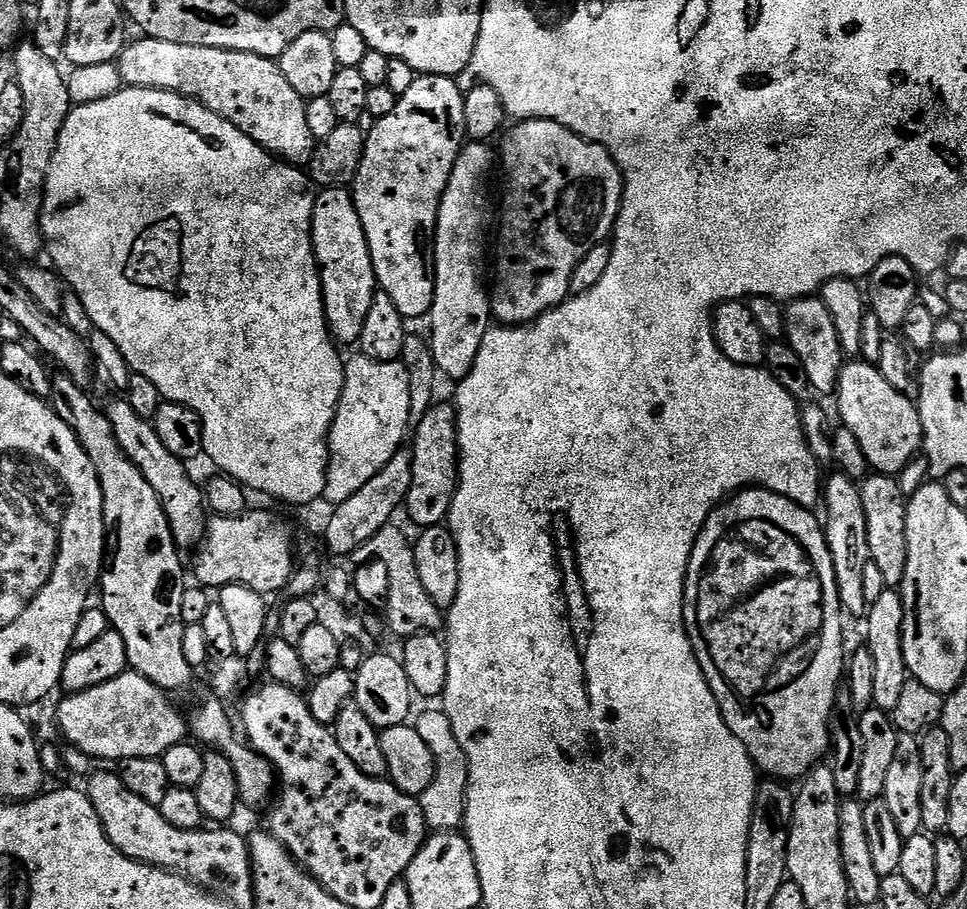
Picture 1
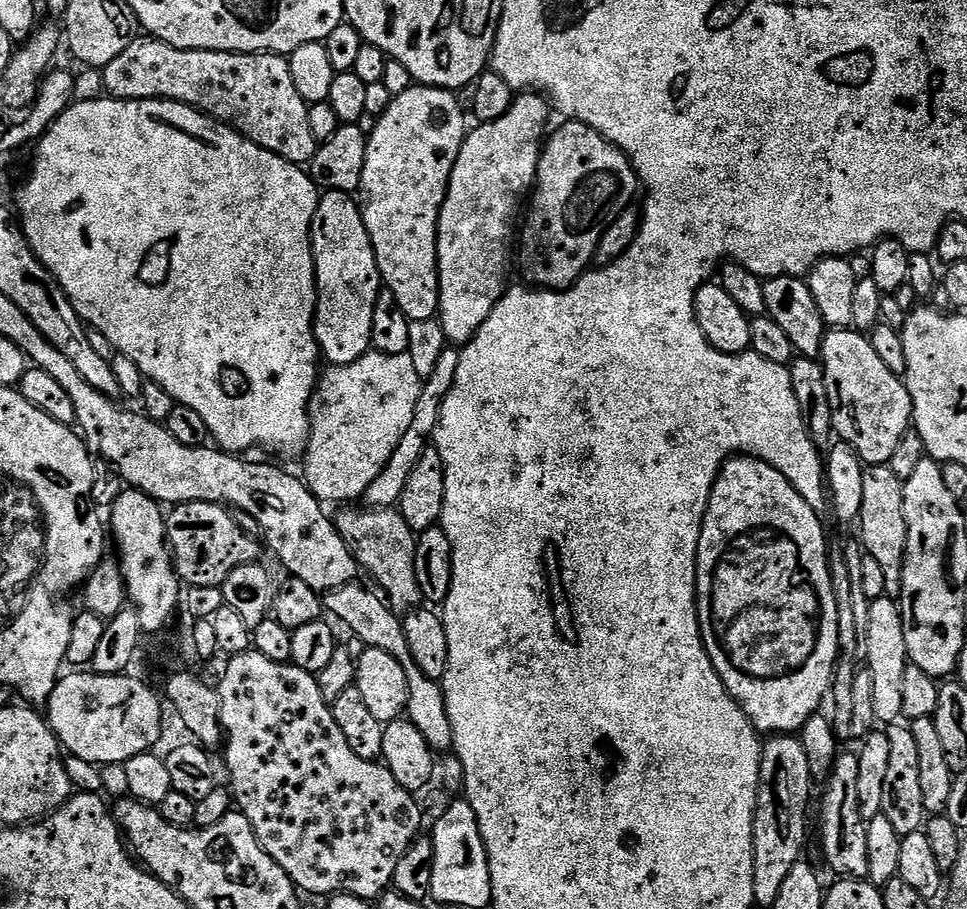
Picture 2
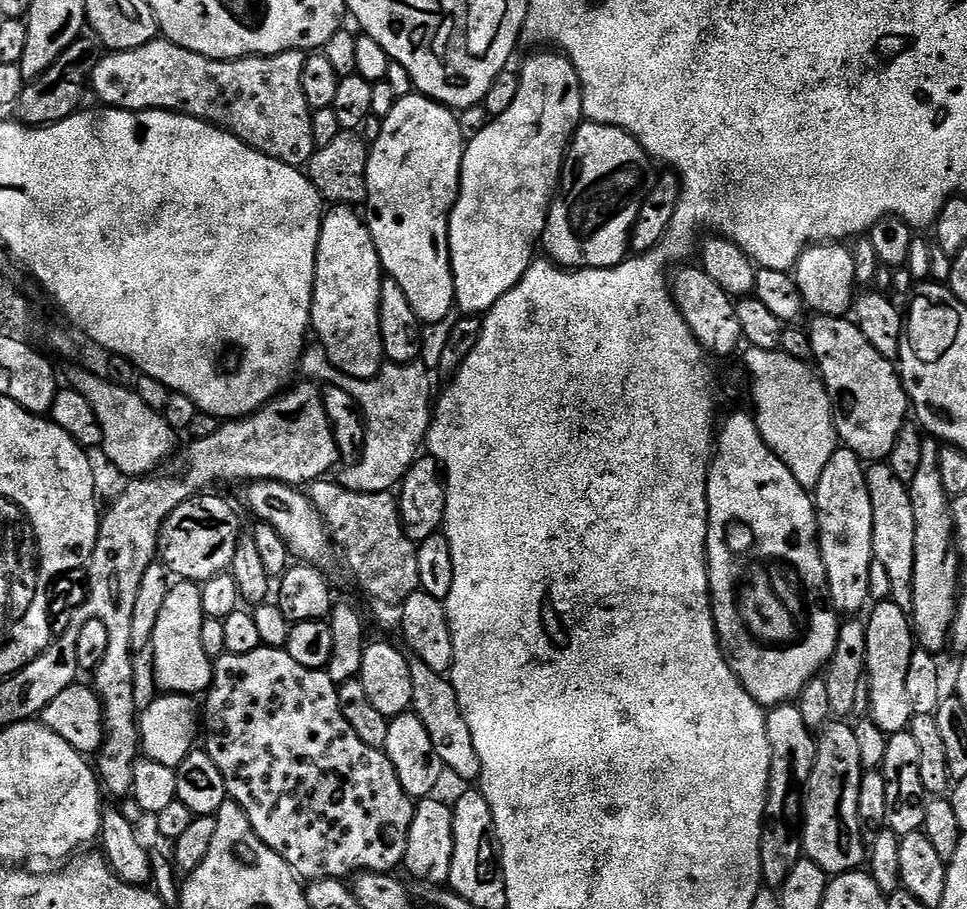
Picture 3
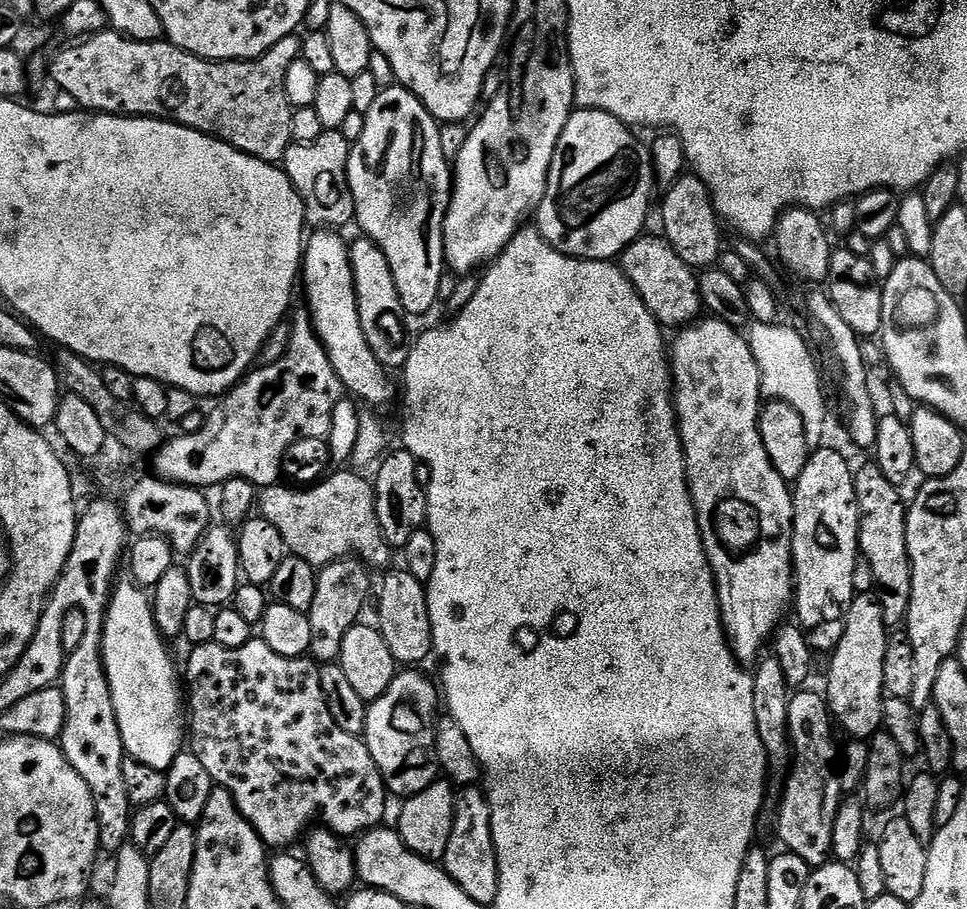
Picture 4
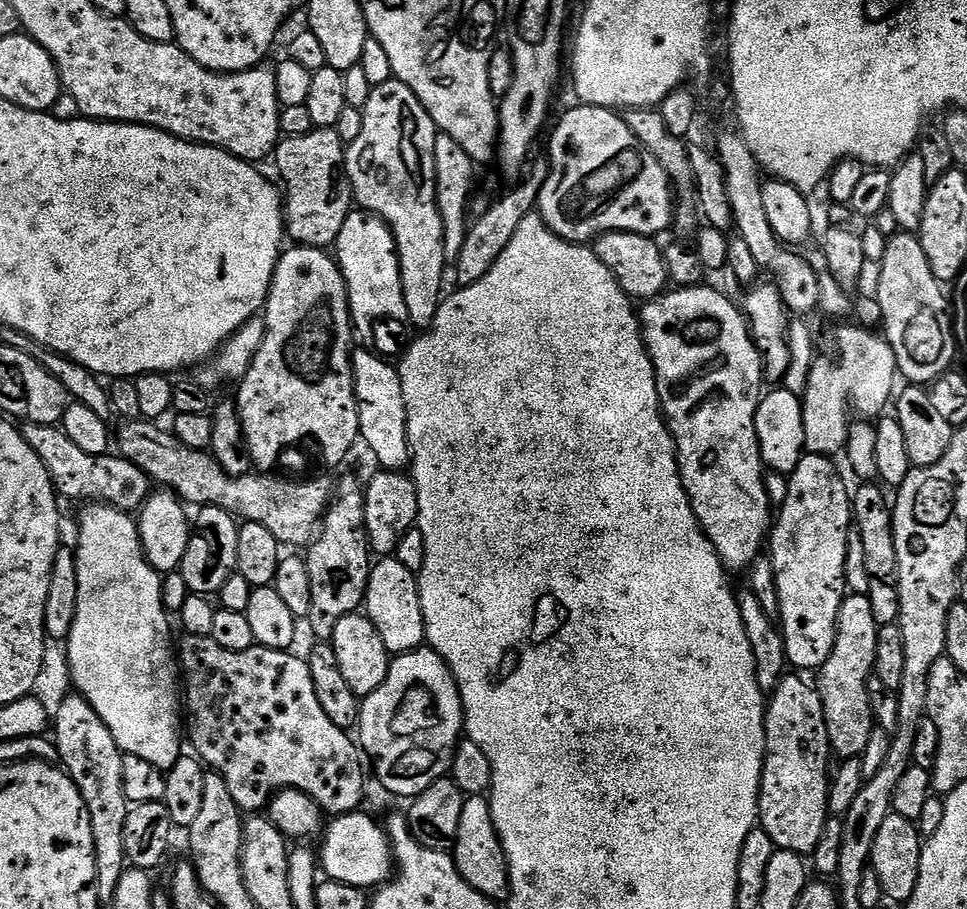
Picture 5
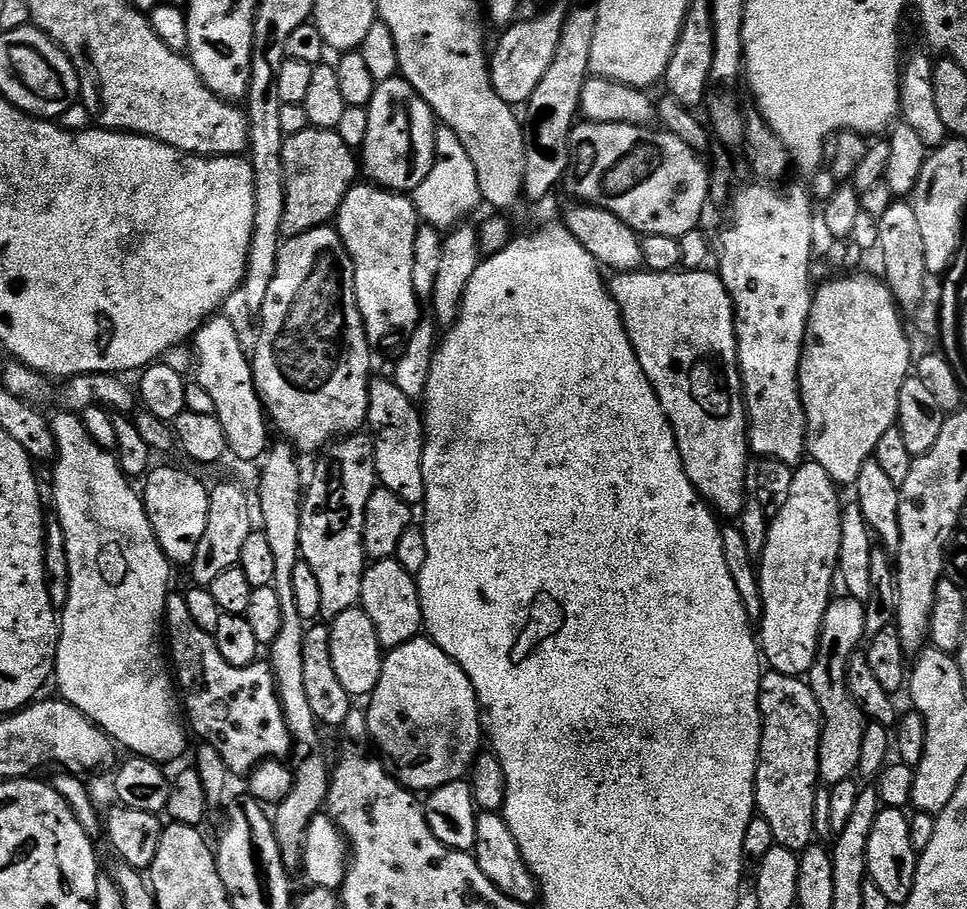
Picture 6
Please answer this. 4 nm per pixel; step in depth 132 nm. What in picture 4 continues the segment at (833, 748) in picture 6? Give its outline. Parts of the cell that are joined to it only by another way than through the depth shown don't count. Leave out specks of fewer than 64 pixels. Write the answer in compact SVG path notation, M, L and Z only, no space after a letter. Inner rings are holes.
M853 595L844 617L844 633L831 653L828 664L828 710L837 725L841 724L849 737L867 741L883 725L883 704L886 697L882 666L888 645L889 629L884 627L882 610L875 595Z

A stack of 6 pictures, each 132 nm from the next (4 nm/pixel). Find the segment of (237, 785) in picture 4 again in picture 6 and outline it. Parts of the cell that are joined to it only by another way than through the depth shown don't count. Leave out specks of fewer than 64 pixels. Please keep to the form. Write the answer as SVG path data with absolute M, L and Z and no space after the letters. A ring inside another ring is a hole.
M183 594L169 595L168 601L164 604L162 624L166 629L166 636L168 632L169 649L167 648L167 651L170 653L171 667L174 669L174 680L182 697L182 712L186 717L187 727L193 733L196 731L203 743L214 746L214 750L222 754L222 762L226 762L229 773L233 777L244 778L264 760L287 757L292 751L292 735L288 733L271 667L263 662L250 666L230 666L230 662L226 662L222 654L218 654L215 635L204 632L190 618L190 606L186 606L186 598Z

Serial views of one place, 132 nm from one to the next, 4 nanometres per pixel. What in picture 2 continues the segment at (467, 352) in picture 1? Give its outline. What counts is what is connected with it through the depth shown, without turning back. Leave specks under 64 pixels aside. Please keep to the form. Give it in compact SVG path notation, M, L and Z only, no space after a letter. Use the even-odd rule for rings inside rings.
M520 94L497 120L488 124L477 123L476 129L465 135L448 179L448 193L440 207L440 221L436 223L436 269L440 283L438 321L449 345L469 344L506 291L503 272L508 268L508 252L504 243L512 232L512 219L520 208L520 199L523 196L525 199L536 183L536 167L542 151L541 141L546 136L544 127L548 124L548 112L550 105L543 95Z

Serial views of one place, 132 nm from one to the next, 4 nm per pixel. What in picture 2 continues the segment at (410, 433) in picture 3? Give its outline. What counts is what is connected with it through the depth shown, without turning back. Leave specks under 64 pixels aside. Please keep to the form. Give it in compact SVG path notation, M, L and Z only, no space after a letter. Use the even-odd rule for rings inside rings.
M370 350L358 362L328 366L319 373L318 383L308 402L308 439L303 449L302 479L316 499L325 505L344 506L363 497L368 486L390 462L395 447L406 433L414 415L422 380L407 352Z

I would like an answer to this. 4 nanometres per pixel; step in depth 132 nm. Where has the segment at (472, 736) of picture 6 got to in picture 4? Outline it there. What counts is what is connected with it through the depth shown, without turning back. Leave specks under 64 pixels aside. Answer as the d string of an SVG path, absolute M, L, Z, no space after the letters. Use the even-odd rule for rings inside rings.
M412 670L409 676L397 675L390 682L390 686L374 701L367 705L367 716L362 739L370 750L370 758L374 758L376 769L384 780L385 789L399 798L417 796L426 786L435 784L438 779L438 765L436 762L436 726L438 715L436 707L441 707L442 700L438 695L435 683L431 684L424 676L419 676L419 671Z

